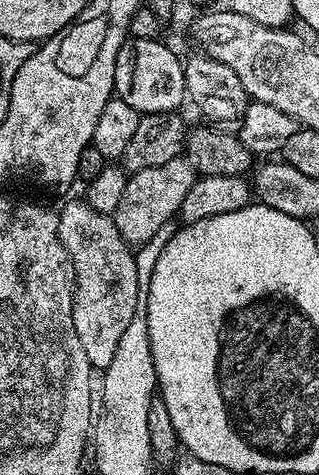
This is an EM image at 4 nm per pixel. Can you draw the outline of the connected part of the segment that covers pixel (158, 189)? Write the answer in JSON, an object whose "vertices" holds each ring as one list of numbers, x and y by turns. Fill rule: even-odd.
{"vertices":[[178,156,167,160,167,164,162,166,138,170,130,177,127,188,123,192,125,202,119,200,117,209,111,215,113,222,130,247,142,246,147,240,162,233,164,222,172,214,174,217,180,211,183,196,187,196,187,192,193,187,195,181,194,175,189,175,189,169,191,170,190,163,184,157],[129,198,133,198,133,210,125,210,125,206,129,206],[129,214,133,214,133,222,129,222],[145,214,153,214,153,222,149,222,149,230,141,226,141,222,145,222]]}

